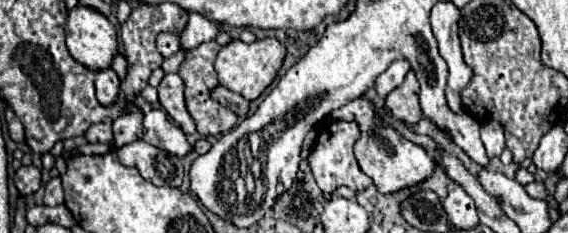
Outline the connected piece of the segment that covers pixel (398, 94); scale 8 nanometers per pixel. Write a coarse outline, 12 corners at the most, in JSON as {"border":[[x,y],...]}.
{"border":[[414,70],[386,96],[396,118],[416,124],[422,118]]}

